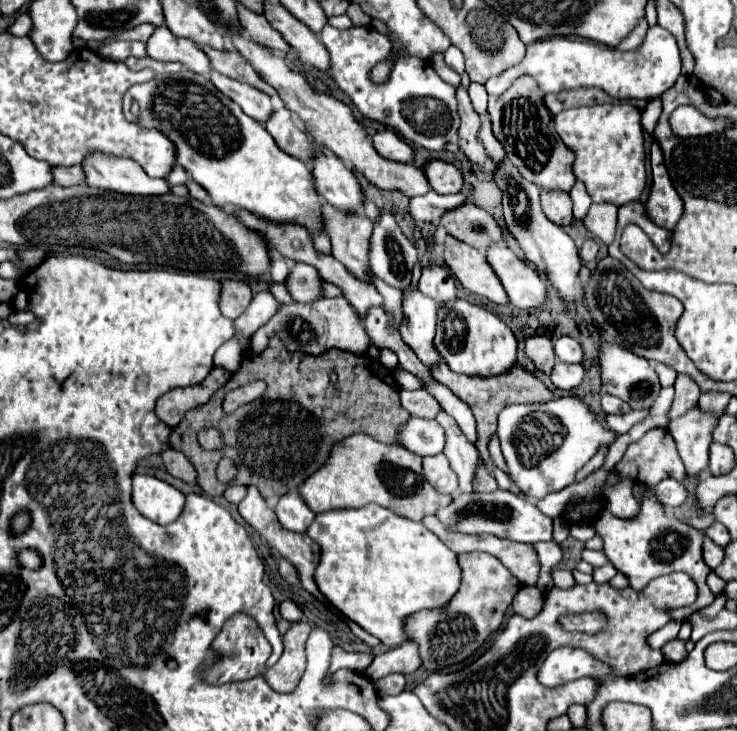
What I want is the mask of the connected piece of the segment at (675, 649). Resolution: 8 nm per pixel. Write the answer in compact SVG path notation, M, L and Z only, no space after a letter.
M672 640L670 644L666 644L666 646L662 648L662 654L664 654L666 658L670 658L672 662L684 660L684 656L688 656L688 652L686 652L682 640Z

